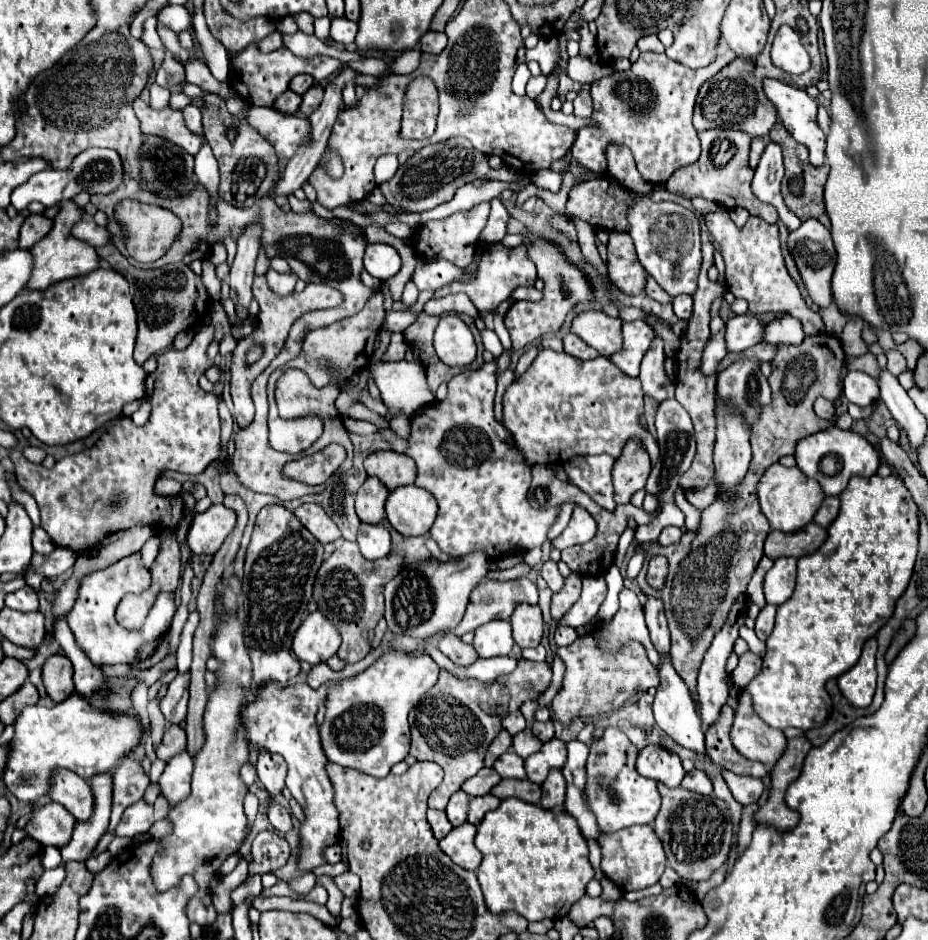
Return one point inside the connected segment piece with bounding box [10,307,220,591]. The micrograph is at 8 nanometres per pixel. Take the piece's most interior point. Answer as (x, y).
(108, 488)

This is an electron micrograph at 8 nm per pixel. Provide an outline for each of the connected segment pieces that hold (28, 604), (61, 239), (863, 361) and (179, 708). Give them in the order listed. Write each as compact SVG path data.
M26 585L24 589L6 595L6 607L16 611L38 611L38 595Z
M72 201L60 203L60 213L56 215L56 221L54 221L52 231L30 249L30 253L34 257L34 263L32 263L32 273L30 273L30 279L28 279L26 289L30 289L30 291L44 291L52 283L56 283L56 281L78 277L78 275L88 275L90 271L98 269L98 261L100 259L96 255L96 249L90 247L88 243L82 243L82 241L70 237L70 227L82 215L84 215L84 211L80 207L76 207Z
M868 352L865 355L857 358L848 357L846 359L846 363L842 368L842 377L840 383L841 388L843 386L844 378L850 370L864 371L874 378L878 378L880 374L880 369L877 365L876 357L871 352Z
M190 673L176 675L174 681L168 685L166 697L160 701L160 711L168 723L182 723L186 719L186 705L188 705L188 683Z

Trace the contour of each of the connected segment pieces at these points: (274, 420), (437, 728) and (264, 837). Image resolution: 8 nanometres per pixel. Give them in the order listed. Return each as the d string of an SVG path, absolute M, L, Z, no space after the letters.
M283 368L274 371L267 386L269 443L277 451L297 454L312 446L322 435L322 419L318 416L294 420L280 418L275 402L275 385L282 373Z
M440 669L438 683L422 695L416 709L412 707L410 721L410 755L418 761L432 761L444 769L442 785L432 791L428 799L428 807L444 809L452 793L456 793L462 783L474 777L484 767L484 753L494 737L500 733L498 717L488 715L480 709L482 697L482 681L478 679L458 679L450 671Z
M262 831L256 835L252 843L252 863L250 863L250 873L270 873L274 869L280 869L286 865L291 855L291 848L276 831Z

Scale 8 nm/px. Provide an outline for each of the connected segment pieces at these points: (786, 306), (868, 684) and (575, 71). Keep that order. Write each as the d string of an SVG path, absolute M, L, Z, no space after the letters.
M728 213L706 215L706 225L722 249L722 257L726 263L726 287L734 293L734 297L746 299L752 313L760 315L760 313L774 311L774 313L788 313L800 319L806 335L818 335L824 331L824 323L820 315L810 311L796 283L792 281L792 277L784 267L776 225L762 223L762 219L750 217L746 225L738 229Z
M870 637L862 649L858 663L838 677L838 687L856 707L868 707L876 691L876 637Z
M572 57L568 59L568 65L566 65L566 75L574 81L580 81L580 83L594 83L596 79L602 79L606 75L610 75L610 71L600 71L600 65L592 63L590 59L584 59L584 57Z

